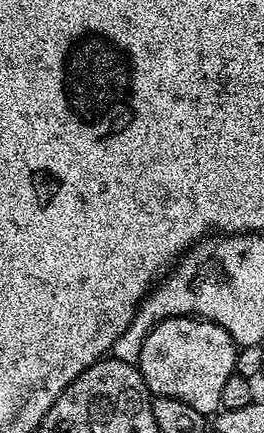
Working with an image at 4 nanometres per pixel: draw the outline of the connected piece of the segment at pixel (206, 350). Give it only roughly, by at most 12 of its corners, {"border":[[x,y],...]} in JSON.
{"border":[[167,318],[138,369],[153,395],[212,416],[237,349],[205,318]]}

